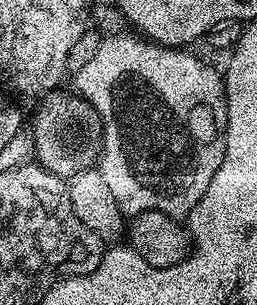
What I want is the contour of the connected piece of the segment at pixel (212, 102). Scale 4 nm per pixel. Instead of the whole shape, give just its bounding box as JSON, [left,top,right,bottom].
[73,34,227,218]

